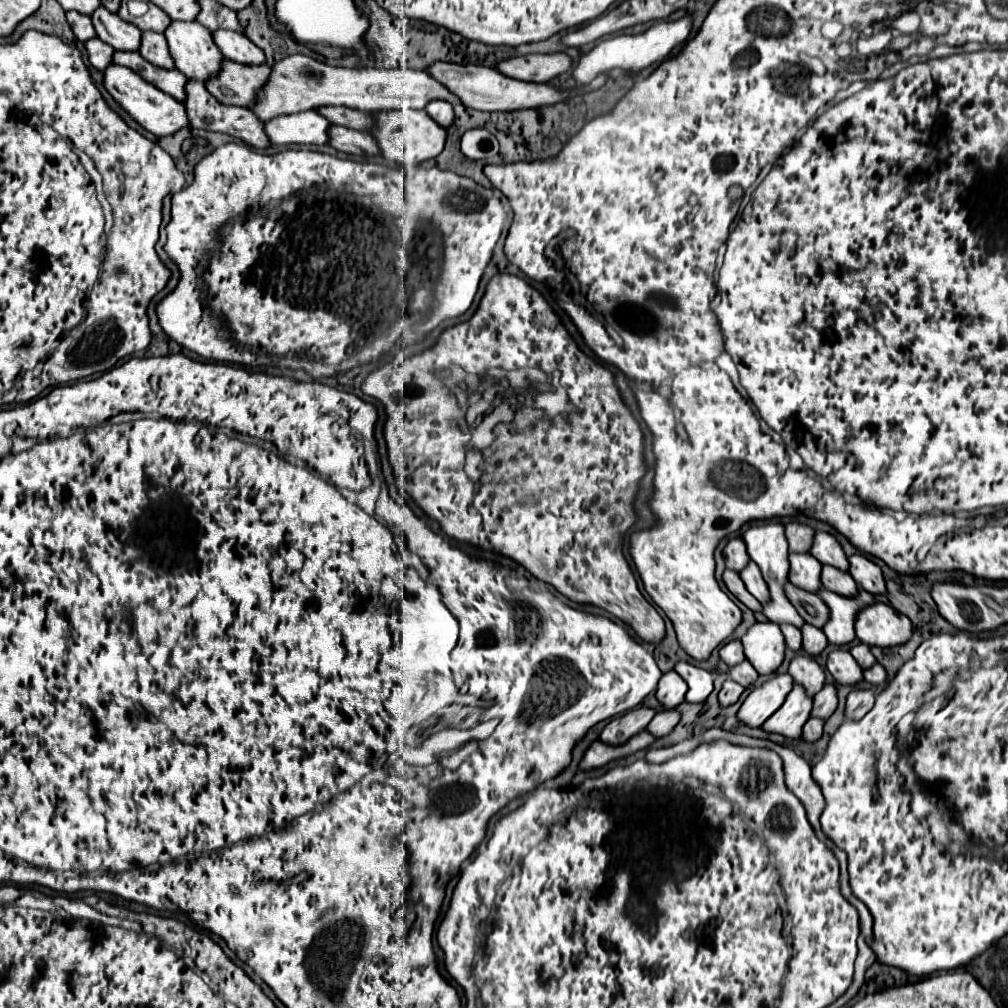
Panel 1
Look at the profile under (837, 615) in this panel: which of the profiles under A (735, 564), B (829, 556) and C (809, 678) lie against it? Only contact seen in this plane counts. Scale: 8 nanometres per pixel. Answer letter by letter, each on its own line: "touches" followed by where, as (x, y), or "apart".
A: apart
B: apart
C: apart

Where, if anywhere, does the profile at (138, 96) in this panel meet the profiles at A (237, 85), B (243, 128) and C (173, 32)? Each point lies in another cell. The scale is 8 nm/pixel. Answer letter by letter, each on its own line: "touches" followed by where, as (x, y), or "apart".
A: apart
B: touches (186, 113)
C: apart

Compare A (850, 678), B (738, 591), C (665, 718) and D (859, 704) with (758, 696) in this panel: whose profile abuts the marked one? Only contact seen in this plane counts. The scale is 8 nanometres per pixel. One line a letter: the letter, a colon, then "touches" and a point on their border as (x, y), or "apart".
A: apart
B: apart
C: apart
D: apart

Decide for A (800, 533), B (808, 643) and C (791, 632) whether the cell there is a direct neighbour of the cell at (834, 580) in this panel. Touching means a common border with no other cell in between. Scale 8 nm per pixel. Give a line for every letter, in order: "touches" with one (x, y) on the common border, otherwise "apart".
A: apart
B: apart
C: apart

